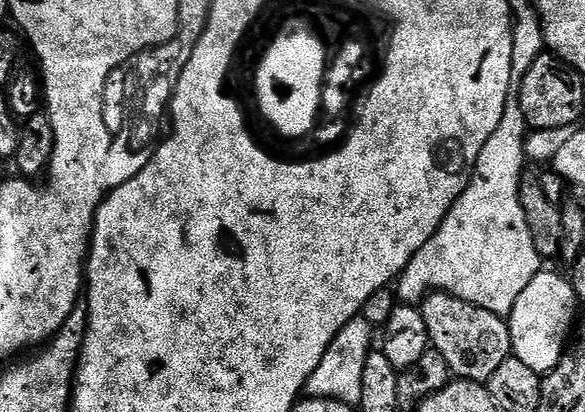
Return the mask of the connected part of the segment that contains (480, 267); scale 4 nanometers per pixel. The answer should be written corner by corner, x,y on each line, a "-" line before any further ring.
511,94
506,99
504,114
500,118
500,126
492,130
492,138
484,142
484,150
480,150
480,158
474,167
464,194
448,210
444,222
416,250
412,262
396,281
396,296
403,305
418,306
432,292
447,292
458,300
480,306
492,314
503,318
509,317
520,294
527,289
528,284
543,271
544,261
536,250
532,234
528,230
528,222
524,218
524,206
520,206
520,182
524,175
524,167
528,164
525,152
525,139
528,135
524,110
520,110
517,95

